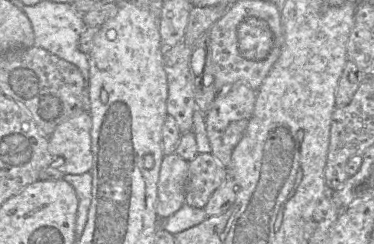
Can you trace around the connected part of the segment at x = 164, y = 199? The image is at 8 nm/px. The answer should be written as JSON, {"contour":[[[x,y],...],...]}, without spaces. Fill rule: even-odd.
{"contour":[[[175,153],[162,159],[157,182],[156,214],[167,219],[185,203],[188,161]]]}

